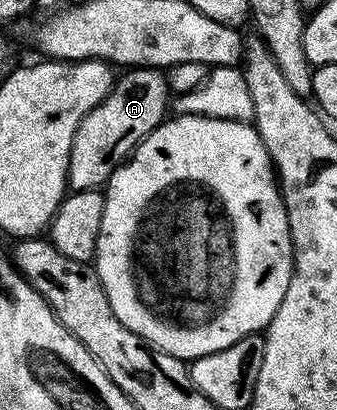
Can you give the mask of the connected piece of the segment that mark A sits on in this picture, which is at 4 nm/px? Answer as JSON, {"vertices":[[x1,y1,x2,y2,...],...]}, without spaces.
{"vertices":[[140,67,130,68,128,71,116,78,113,89,101,102,92,109,87,116,81,120,75,131,75,139,71,143,69,152,69,183,68,188,76,191,78,189,95,189,104,186,109,176,117,170,136,149,137,144,145,136,156,129,162,121,166,120,165,108,171,105,171,90,166,74,159,69,143,69]]}

